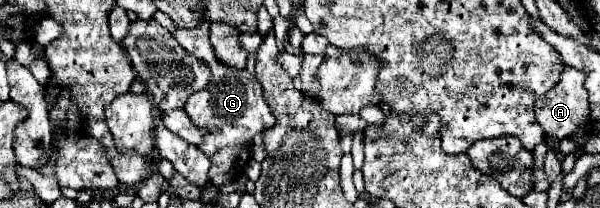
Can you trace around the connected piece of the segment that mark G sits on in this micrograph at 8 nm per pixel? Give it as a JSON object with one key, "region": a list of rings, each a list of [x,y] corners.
{"region":[[[202,22],[202,26],[194,28],[194,30],[182,30],[178,28],[174,32],[174,38],[178,40],[178,44],[182,44],[182,48],[202,60],[206,66],[210,66],[210,84],[202,90],[196,92],[188,98],[184,110],[188,112],[188,116],[192,118],[192,122],[200,124],[204,130],[204,140],[198,144],[198,148],[210,156],[212,166],[210,166],[210,182],[214,186],[226,184],[230,182],[230,178],[234,178],[236,174],[240,174],[248,160],[250,160],[250,142],[256,134],[260,134],[262,130],[270,128],[276,124],[274,114],[270,112],[270,108],[264,102],[262,96],[262,86],[256,80],[256,76],[252,76],[248,70],[238,70],[238,68],[228,68],[224,66],[216,54],[214,48],[210,44],[210,30],[208,30],[208,22]]]}

